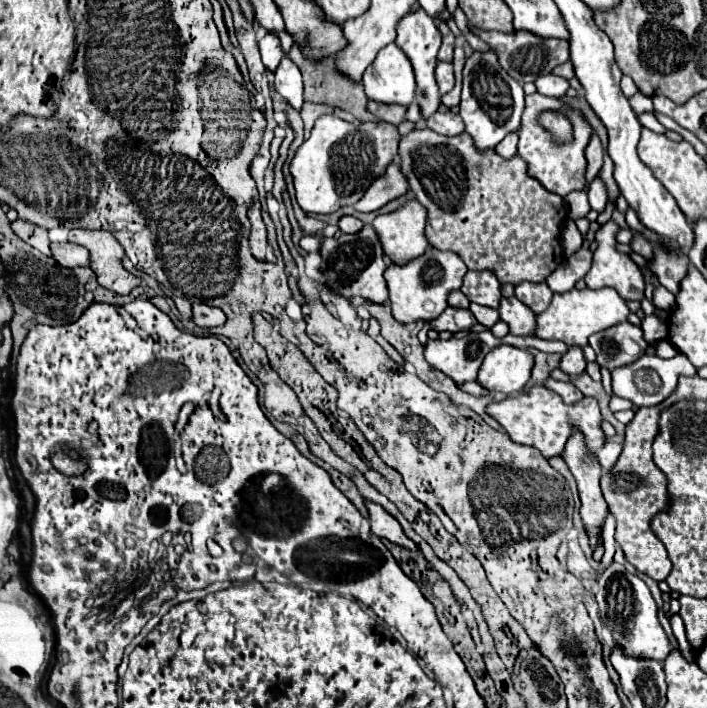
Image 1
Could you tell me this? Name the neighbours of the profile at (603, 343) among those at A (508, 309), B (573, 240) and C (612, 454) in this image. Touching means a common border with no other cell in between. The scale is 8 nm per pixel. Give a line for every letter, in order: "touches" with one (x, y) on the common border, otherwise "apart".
A: apart
B: apart
C: apart

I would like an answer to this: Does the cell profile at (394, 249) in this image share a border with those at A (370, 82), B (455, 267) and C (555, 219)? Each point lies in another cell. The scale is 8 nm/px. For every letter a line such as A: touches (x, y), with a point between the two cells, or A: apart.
A: apart
B: touches (410, 260)
C: touches (426, 220)

